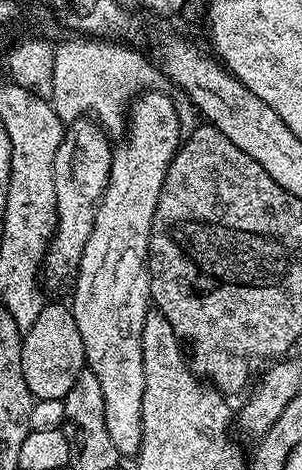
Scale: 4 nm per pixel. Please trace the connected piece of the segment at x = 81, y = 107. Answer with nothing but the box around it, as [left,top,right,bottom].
[49,37,164,136]

